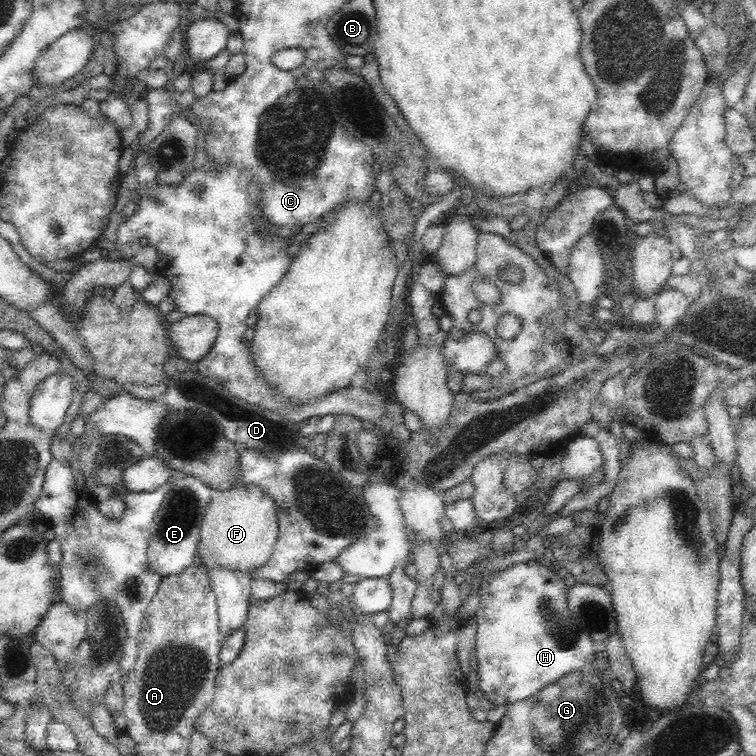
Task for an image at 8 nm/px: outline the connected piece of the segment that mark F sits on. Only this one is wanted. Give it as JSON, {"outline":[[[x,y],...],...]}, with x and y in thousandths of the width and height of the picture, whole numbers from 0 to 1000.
{"outline":[[[323,642],[300,648],[280,647],[278,659],[263,704],[265,743],[275,751],[290,749],[333,761],[354,743],[366,717],[369,693],[362,663],[340,644]]]}

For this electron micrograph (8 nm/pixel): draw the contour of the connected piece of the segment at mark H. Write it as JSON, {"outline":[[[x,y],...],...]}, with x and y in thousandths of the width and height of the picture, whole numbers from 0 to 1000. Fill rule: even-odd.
{"outline":[[[709,737],[697,743],[681,745],[677,749],[665,754],[656,754],[640,762],[635,769],[634,778],[634,800],[628,810],[631,823],[631,837],[628,841],[628,860],[632,877],[632,907],[638,913],[636,922],[646,925],[651,931],[676,933],[687,926],[701,923],[709,919],[712,913],[725,909],[726,905],[735,903],[739,897],[751,890],[767,886],[778,876],[783,876],[788,870],[788,861],[783,847],[783,840],[778,836],[769,836],[762,828],[762,821],[754,813],[754,795],[751,795],[753,776],[746,771],[746,762],[739,758],[739,754],[724,747],[717,739]]]}

